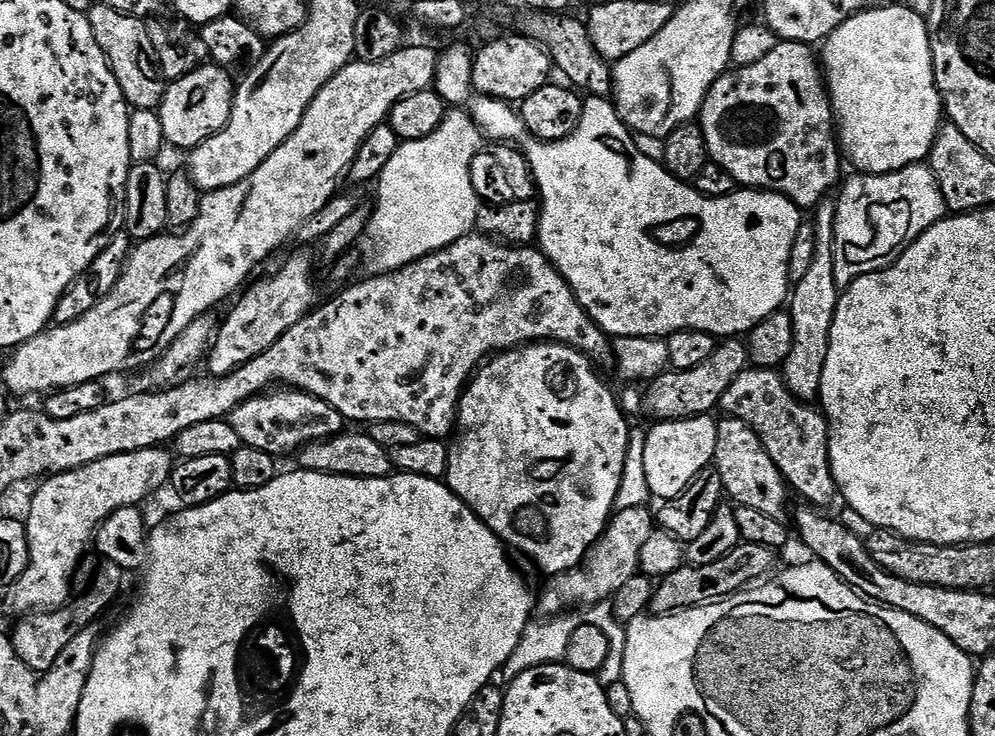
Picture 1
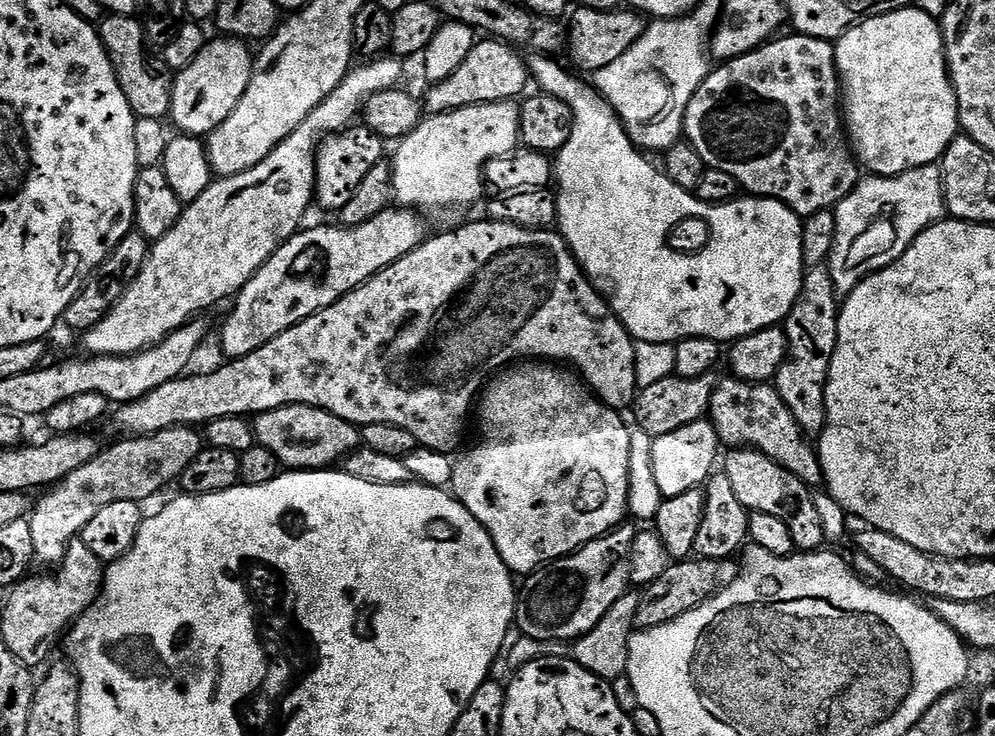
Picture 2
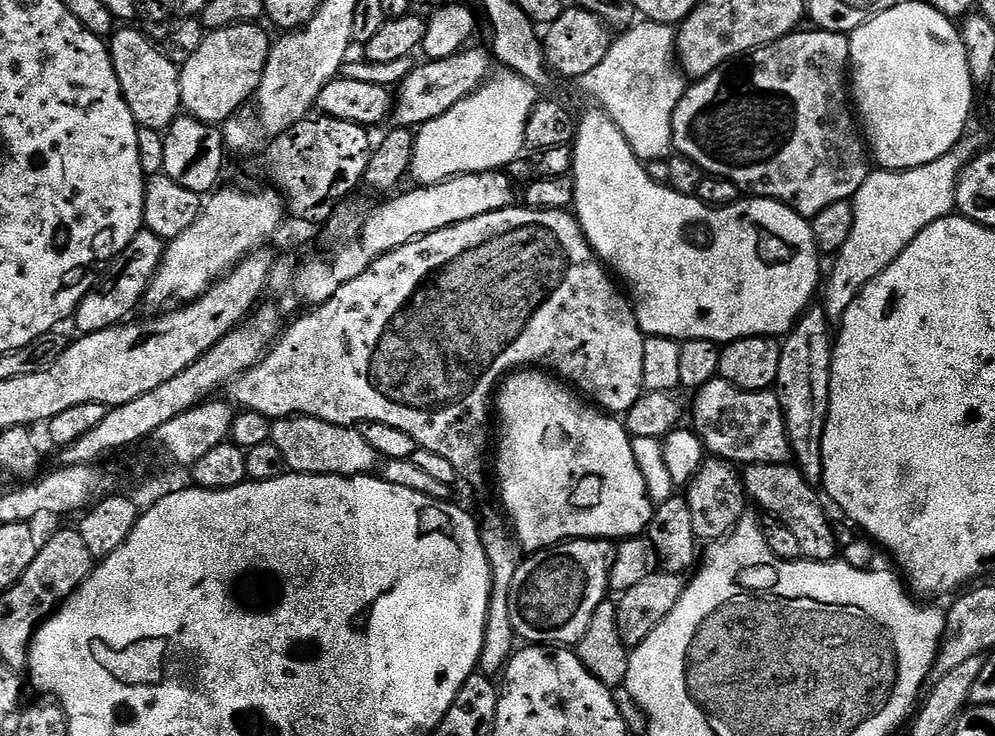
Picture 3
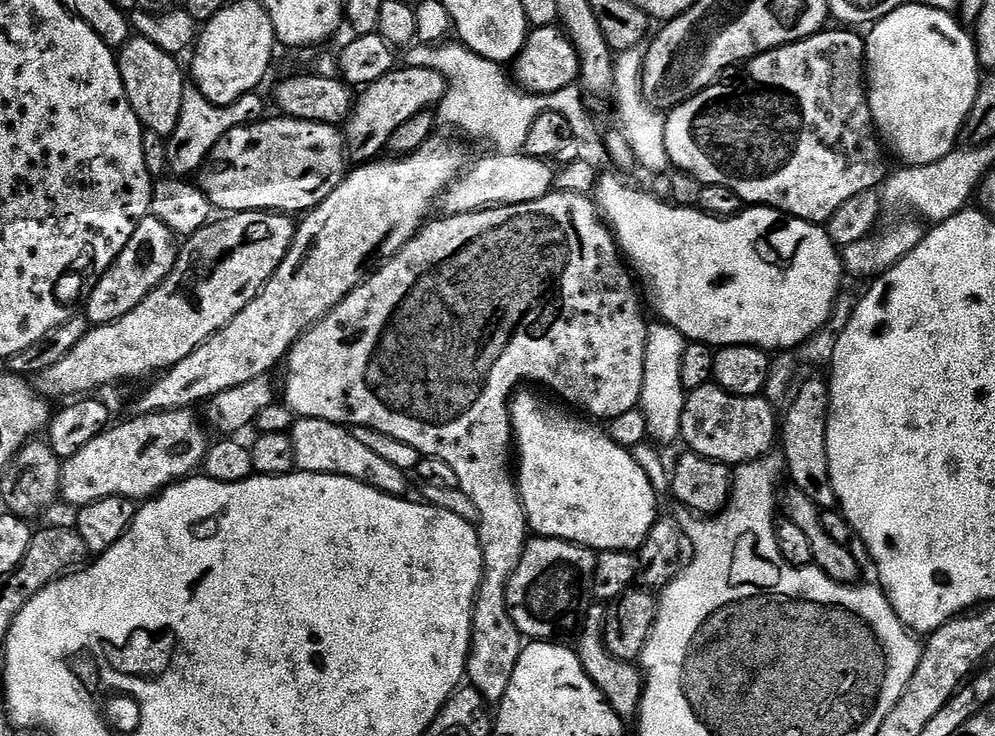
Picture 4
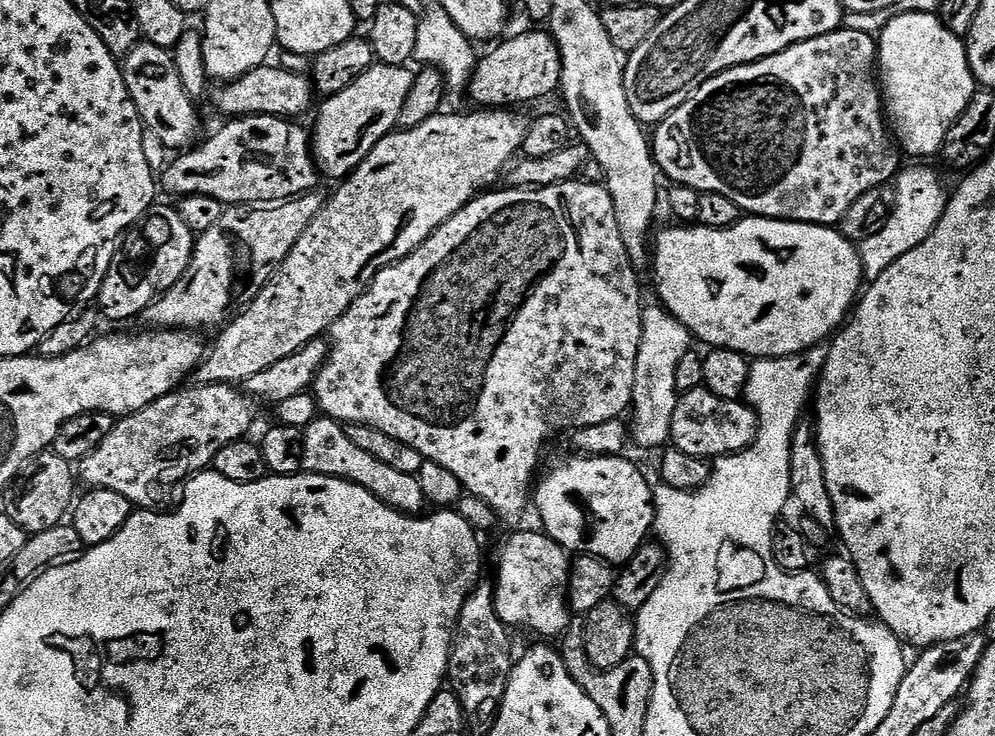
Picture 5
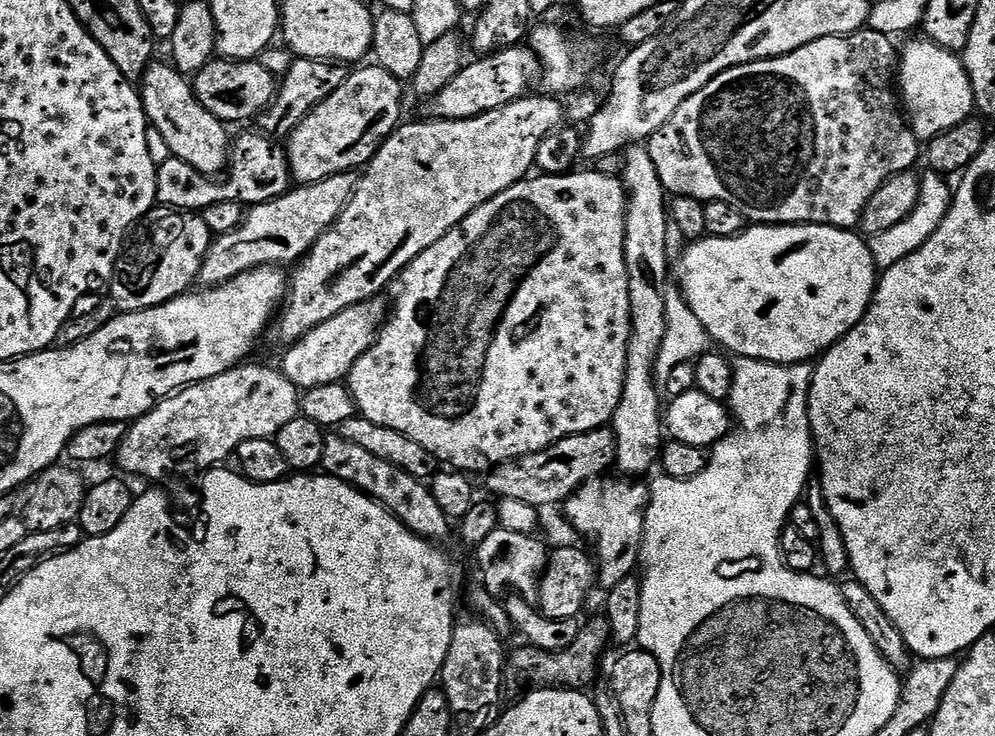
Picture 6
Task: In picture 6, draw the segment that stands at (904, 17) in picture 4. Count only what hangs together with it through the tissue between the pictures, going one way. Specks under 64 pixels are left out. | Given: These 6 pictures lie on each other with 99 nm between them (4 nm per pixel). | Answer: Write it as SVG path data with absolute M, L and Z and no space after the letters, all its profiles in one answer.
M909 39L909 44L899 53L898 92L902 97L908 127L917 140L927 142L969 119L976 107L976 99L963 59L957 53L938 46L933 40L919 39Z

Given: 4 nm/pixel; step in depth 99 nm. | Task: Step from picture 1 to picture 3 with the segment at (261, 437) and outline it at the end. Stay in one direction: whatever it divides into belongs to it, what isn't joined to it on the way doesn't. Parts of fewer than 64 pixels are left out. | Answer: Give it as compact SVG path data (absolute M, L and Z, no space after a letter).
M284 416L270 424L270 439L282 450L285 469L306 476L367 476L378 468L375 450L362 438L359 427L322 422L313 416Z

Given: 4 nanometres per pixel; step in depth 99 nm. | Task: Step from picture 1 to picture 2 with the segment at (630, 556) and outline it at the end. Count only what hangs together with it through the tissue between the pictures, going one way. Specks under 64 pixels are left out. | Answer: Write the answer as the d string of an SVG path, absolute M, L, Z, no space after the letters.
M625 522L577 552L527 573L518 588L515 627L531 640L545 642L575 642L594 630L602 622L602 614L629 591L630 546L637 533L630 524Z

